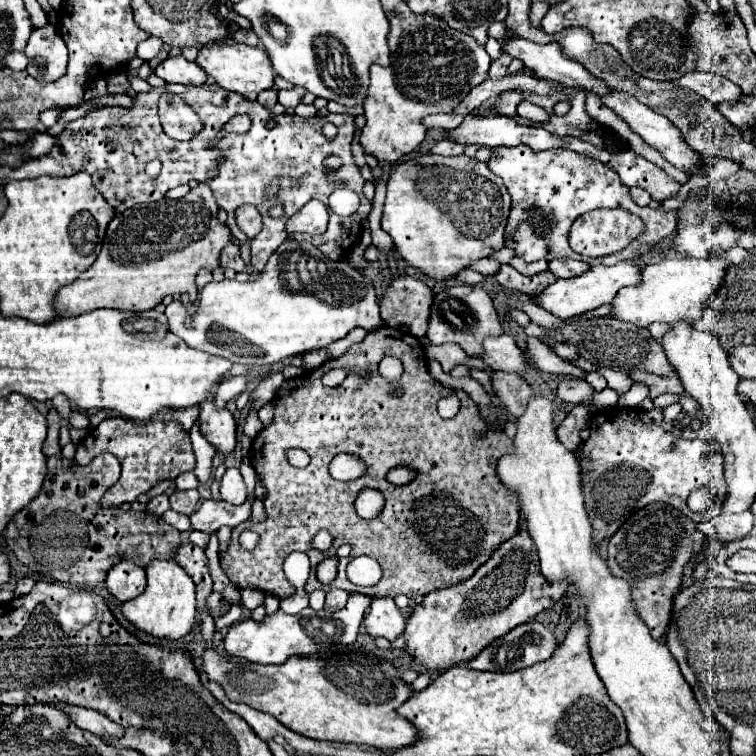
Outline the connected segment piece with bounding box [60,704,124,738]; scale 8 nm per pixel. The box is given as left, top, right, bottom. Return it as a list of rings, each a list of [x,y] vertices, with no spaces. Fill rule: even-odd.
[[[60,706],[64,712],[68,712],[68,716],[72,716],[74,724],[78,724],[80,728],[98,734],[98,736],[112,736],[112,738],[122,738],[124,736],[124,728],[120,724],[114,724],[112,720],[108,720],[104,714],[96,712],[96,710],[88,710],[88,708],[80,708],[80,706]]]

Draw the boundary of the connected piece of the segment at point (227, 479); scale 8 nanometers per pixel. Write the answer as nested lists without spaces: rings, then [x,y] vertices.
[[[228,468],[220,480],[220,496],[230,504],[242,504],[246,500],[246,484],[238,468]]]

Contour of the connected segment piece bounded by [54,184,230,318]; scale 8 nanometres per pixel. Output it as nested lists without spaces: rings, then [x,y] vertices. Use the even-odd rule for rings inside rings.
[[[198,184],[196,188],[192,188],[184,198],[180,200],[172,200],[168,196],[164,196],[162,200],[156,200],[156,202],[150,202],[150,204],[134,204],[132,208],[124,210],[122,214],[116,214],[112,218],[112,222],[108,224],[108,230],[106,230],[106,236],[104,236],[104,244],[102,244],[102,250],[96,258],[96,262],[92,264],[92,268],[86,268],[84,272],[80,272],[80,276],[68,284],[68,286],[62,286],[56,296],[54,296],[54,310],[60,318],[70,318],[70,316],[78,316],[78,314],[84,314],[84,312],[90,312],[90,310],[98,310],[98,308],[116,308],[116,310],[130,310],[130,312],[142,312],[142,310],[152,310],[154,306],[158,306],[162,302],[164,296],[174,296],[174,294],[184,294],[188,292],[190,296],[196,298],[196,274],[200,268],[208,268],[208,270],[214,270],[218,266],[218,254],[220,254],[220,248],[224,248],[224,244],[230,242],[230,230],[226,226],[222,226],[216,218],[216,212],[218,212],[218,206],[216,206],[216,200],[212,196],[212,190],[206,186],[206,184]]]

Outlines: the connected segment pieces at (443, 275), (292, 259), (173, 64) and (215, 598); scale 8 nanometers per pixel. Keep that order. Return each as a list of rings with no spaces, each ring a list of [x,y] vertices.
[[[424,154],[400,162],[390,168],[388,176],[388,196],[382,212],[382,230],[390,234],[398,254],[420,272],[436,278],[448,280],[464,270],[470,262],[486,258],[504,246],[504,228],[510,212],[510,196],[504,188],[500,176],[496,176],[486,162],[460,156],[438,156]]]
[[[286,240],[270,256],[266,268],[258,274],[256,280],[248,280],[248,282],[238,282],[228,278],[222,282],[212,280],[204,286],[194,314],[190,314],[180,300],[174,300],[170,306],[166,306],[164,314],[170,322],[170,330],[196,350],[204,350],[208,354],[216,354],[238,364],[270,366],[288,356],[326,348],[330,342],[344,338],[356,326],[364,330],[376,330],[378,326],[382,326],[378,310],[380,308],[378,308],[376,290],[368,278],[364,282],[360,270],[352,268],[344,260],[340,262],[328,260],[312,244]]]
[[[174,56],[164,60],[154,70],[154,74],[166,82],[176,82],[184,86],[202,86],[208,78],[208,74],[196,62],[188,62],[184,56]]]
[[[212,592],[212,594],[206,598],[206,610],[208,610],[208,614],[210,614],[212,618],[220,618],[220,616],[224,614],[224,610],[222,610],[222,596],[216,594],[216,592]]]

